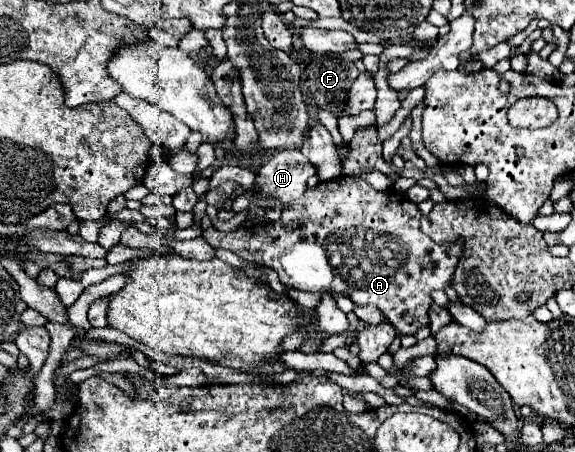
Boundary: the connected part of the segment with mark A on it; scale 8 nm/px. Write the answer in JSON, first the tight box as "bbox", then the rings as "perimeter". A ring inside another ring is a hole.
{"bbox":[170,176,462,334],"perimeter":[[[340,176],[308,188],[300,198],[300,208],[296,208],[296,202],[292,202],[290,208],[282,210],[280,220],[272,222],[266,228],[258,228],[252,236],[246,234],[244,228],[238,228],[234,232],[208,228],[202,232],[202,238],[174,240],[170,242],[170,246],[176,254],[192,260],[214,258],[210,246],[226,248],[246,260],[246,274],[258,278],[260,282],[266,282],[266,276],[256,270],[260,264],[250,262],[262,262],[274,268],[280,282],[290,288],[308,292],[336,292],[348,296],[356,306],[376,306],[400,334],[416,334],[420,328],[430,324],[428,312],[432,304],[432,292],[446,290],[452,284],[454,270],[462,258],[462,240],[456,240],[452,244],[436,244],[432,238],[422,234],[420,218],[422,214],[418,210],[418,204],[410,202],[404,192],[398,192],[394,188],[380,192],[356,176]]]}

